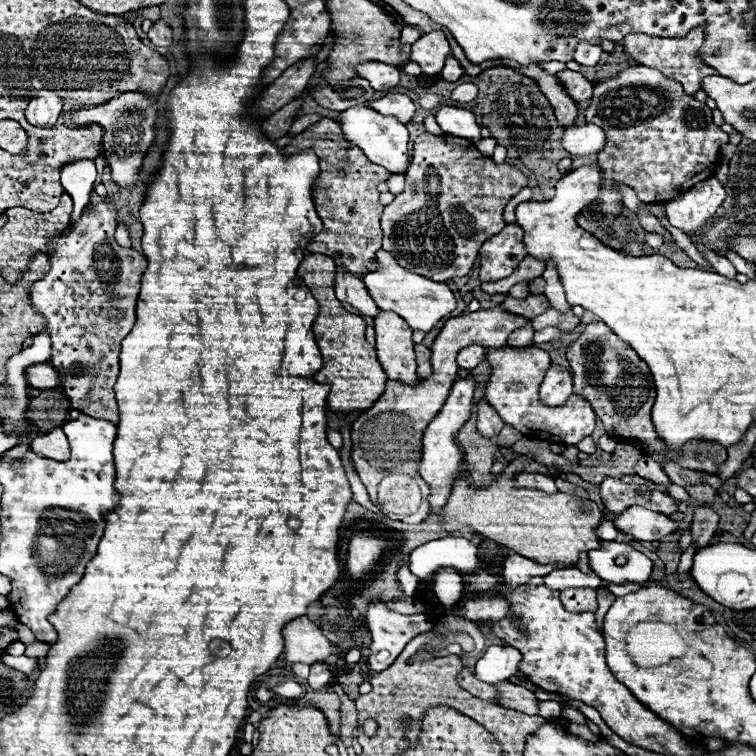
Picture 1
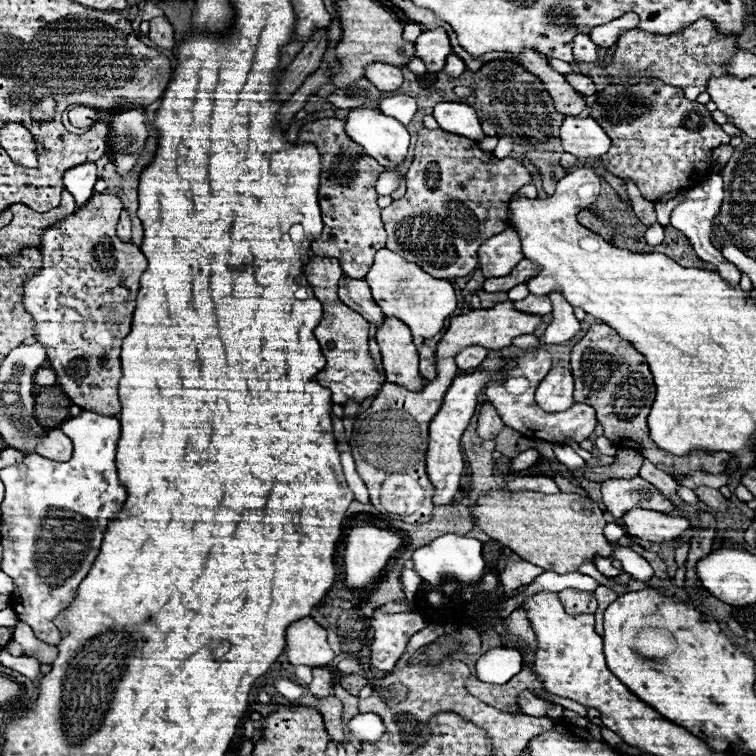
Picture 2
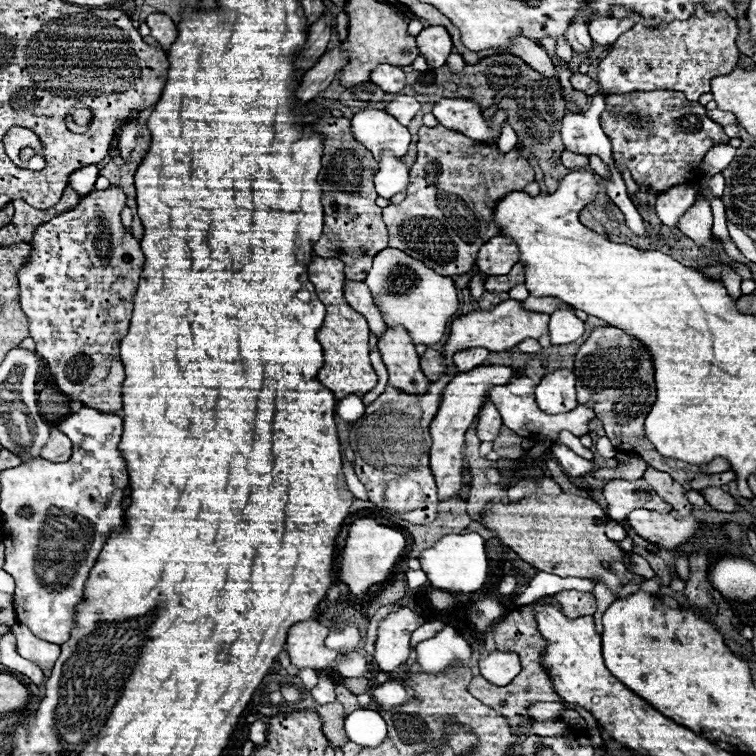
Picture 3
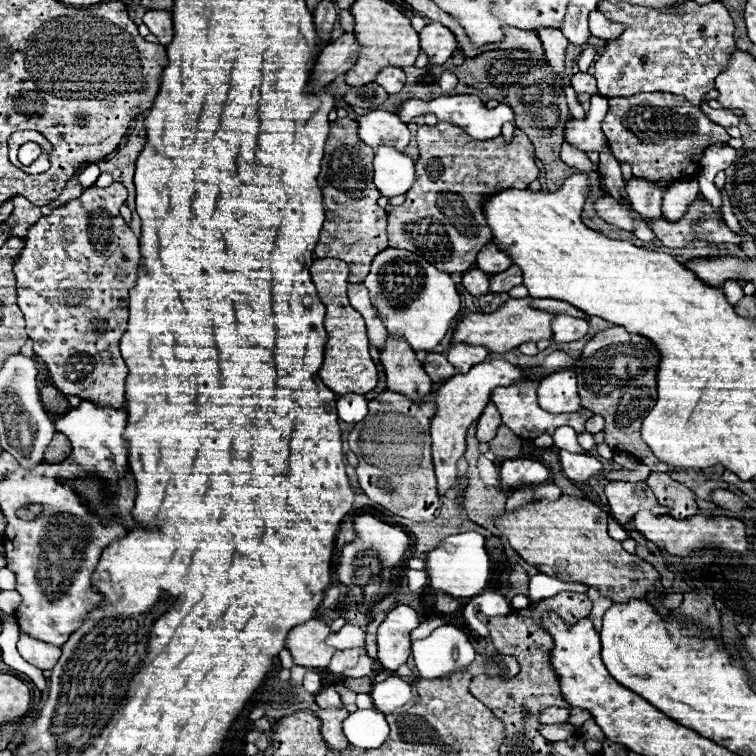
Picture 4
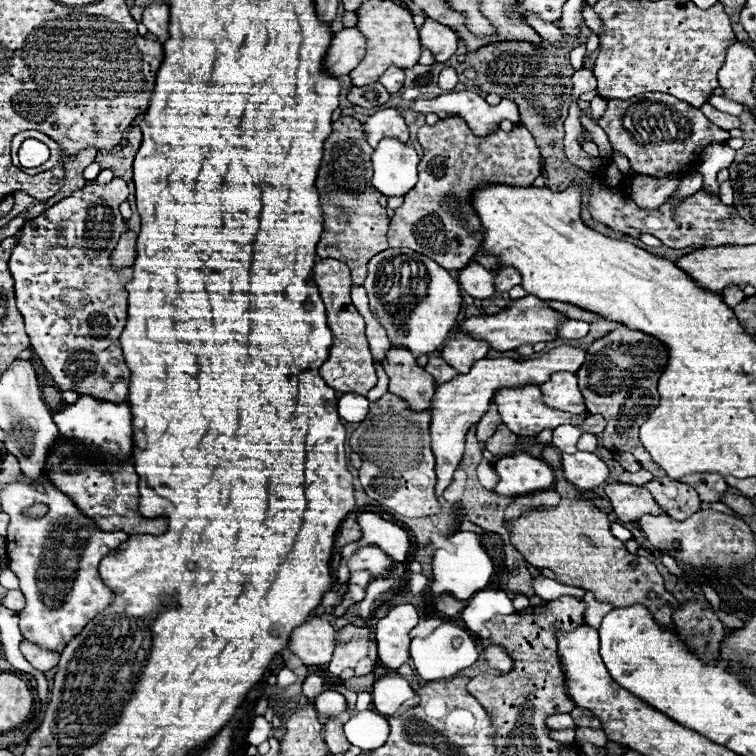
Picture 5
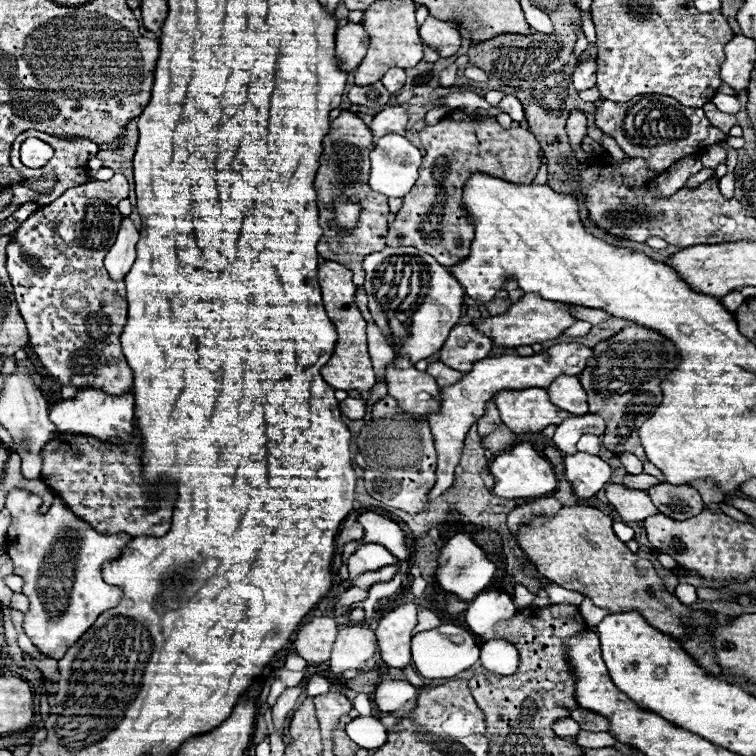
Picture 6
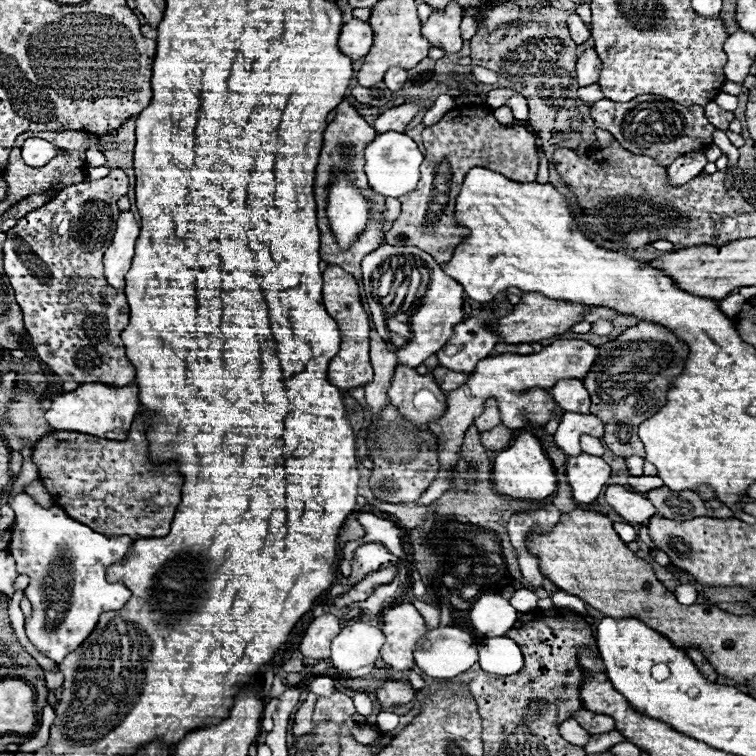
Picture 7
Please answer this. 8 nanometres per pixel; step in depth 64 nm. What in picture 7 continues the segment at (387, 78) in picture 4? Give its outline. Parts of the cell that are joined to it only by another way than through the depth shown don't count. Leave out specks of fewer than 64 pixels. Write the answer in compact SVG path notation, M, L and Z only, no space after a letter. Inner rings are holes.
M398 66L390 68L390 70L386 72L386 76L384 76L384 84L386 84L392 92L404 88L406 80L408 80L408 72L406 72L404 68L398 68Z

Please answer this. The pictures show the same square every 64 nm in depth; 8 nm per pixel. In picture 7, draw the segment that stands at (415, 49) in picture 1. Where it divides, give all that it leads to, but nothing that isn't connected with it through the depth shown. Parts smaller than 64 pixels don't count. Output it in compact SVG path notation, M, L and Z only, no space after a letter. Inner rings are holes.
M450 2L444 10L430 14L422 24L422 36L428 36L432 46L442 48L448 54L458 52L464 42L460 36L460 20L462 8L456 2Z

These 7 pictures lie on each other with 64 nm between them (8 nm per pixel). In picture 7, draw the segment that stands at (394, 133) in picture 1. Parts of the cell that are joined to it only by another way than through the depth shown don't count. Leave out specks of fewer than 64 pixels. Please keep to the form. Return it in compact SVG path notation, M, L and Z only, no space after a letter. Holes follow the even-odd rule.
M412 100L412 102L406 102L402 106L386 110L384 114L378 116L378 120L374 124L376 132L388 132L388 130L404 132L406 124L420 112L420 104L422 104L420 100Z

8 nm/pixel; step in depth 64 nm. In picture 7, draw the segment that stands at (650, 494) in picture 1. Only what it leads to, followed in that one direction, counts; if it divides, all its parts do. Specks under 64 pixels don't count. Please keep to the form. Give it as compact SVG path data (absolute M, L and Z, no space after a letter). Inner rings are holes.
M620 484L608 486L604 498L630 524L646 524L656 514L656 508L644 494L630 492Z

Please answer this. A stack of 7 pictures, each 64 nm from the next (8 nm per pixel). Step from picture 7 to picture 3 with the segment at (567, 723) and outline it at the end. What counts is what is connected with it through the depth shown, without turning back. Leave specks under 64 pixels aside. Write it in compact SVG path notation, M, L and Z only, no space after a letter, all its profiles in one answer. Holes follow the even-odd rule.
M562 702L534 704L534 708L530 708L530 716L534 716L534 720L538 720L538 722L552 722L552 720L560 720L564 710L566 710L566 706Z

